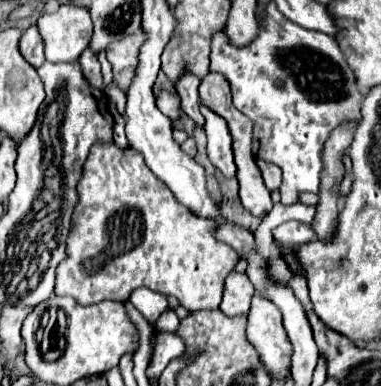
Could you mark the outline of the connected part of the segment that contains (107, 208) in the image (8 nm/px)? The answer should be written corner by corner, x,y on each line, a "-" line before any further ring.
113,142
93,146
77,192
79,204
67,238
69,258
57,266
57,296
71,296
83,306
101,300
123,302
135,288
145,286
175,296
191,312
219,308
223,280
239,262
237,252
217,242
213,230
209,232
209,222
189,214
169,194
165,182
151,174
139,152
119,150

